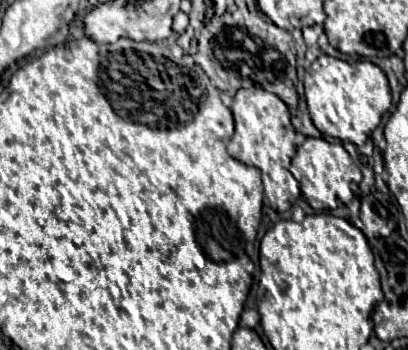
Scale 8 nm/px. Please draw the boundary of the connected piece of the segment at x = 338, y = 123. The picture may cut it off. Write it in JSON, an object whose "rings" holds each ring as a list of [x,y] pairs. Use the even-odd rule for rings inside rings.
{"rings":[[[325,54],[305,72],[305,98],[311,120],[321,134],[355,146],[363,146],[369,140],[371,132],[379,126],[383,114],[391,106],[389,82],[379,66],[369,60],[349,64]]]}

